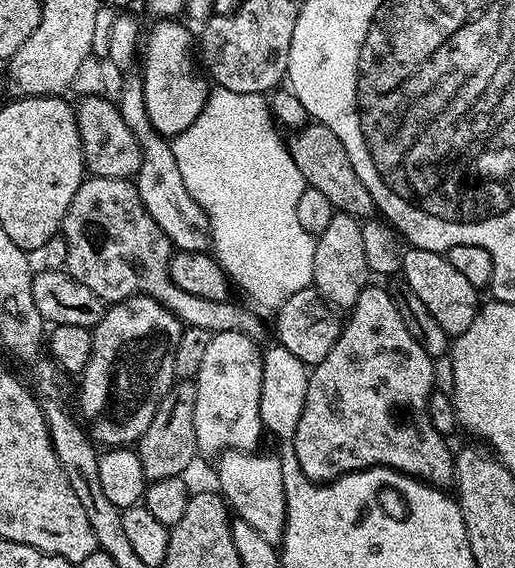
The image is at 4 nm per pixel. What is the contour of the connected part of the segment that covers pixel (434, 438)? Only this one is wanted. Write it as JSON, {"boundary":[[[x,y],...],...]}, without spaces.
{"boundary":[[[367,285],[346,318],[333,348],[329,348],[325,360],[314,366],[307,379],[307,399],[295,433],[297,464],[301,464],[301,472],[305,472],[310,482],[326,484],[355,470],[387,466],[436,488],[452,485],[455,482],[455,454],[447,447],[448,439],[433,428],[427,411],[429,396],[435,389],[435,363],[425,348],[409,336],[409,328],[405,328],[405,320],[401,312],[397,312],[390,289]]]}

